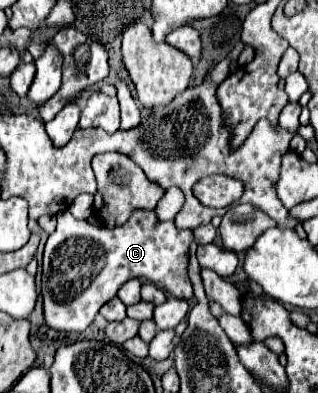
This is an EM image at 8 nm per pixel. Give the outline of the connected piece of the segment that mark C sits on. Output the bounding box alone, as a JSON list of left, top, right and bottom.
[41,210,193,332]

